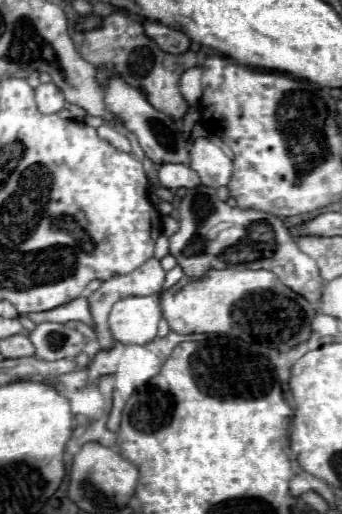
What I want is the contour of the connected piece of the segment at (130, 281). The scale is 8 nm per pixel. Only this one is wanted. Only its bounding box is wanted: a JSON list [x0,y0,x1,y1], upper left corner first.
[89,259,165,347]

